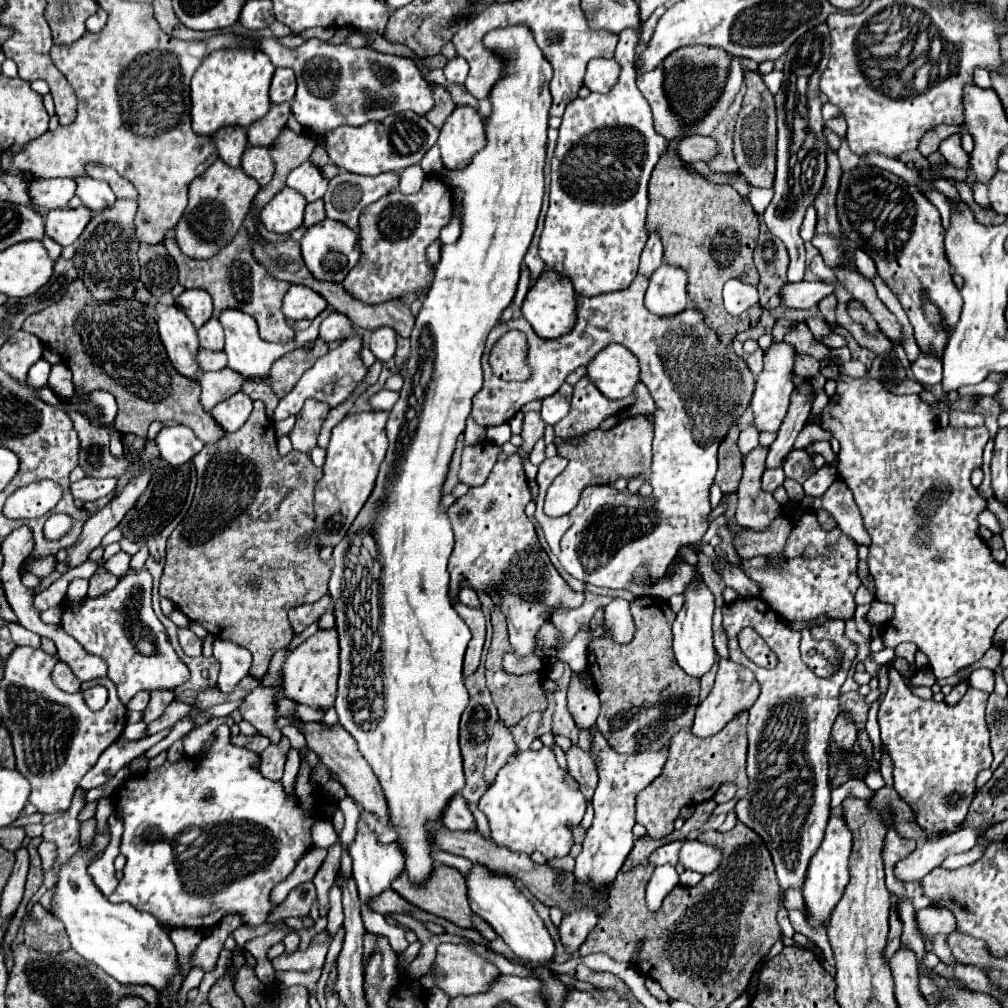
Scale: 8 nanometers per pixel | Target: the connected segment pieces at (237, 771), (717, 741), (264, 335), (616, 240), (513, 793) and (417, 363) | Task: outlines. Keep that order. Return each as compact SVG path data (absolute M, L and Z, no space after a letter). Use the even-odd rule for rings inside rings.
M219 725L217 731L213 733L213 737L205 743L205 751L199 757L189 757L189 755L181 755L175 763L165 761L163 765L155 767L155 769L147 769L141 775L133 775L129 777L117 791L115 791L115 809L121 813L123 819L123 835L121 835L121 853L127 857L127 865L123 869L123 879L119 881L117 889L109 895L109 899L113 903L131 903L135 909L139 911L147 911L151 913L161 929L165 929L167 933L171 933L173 929L181 929L181 927L189 927L189 929L207 929L207 927L215 927L223 917L227 915L239 915L243 919L245 925L261 925L269 919L271 911L277 907L275 903L271 903L271 891L279 881L285 881L285 877L289 873L293 873L295 863L301 861L301 857L305 857L311 851L311 827L321 821L321 809L325 807L325 801L317 801L315 809L303 809L297 795L295 795L295 787L291 793L285 791L283 781L271 781L267 777L261 775L259 771L261 765L261 757L245 747L237 747L231 745L231 731L227 725Z
M747 711L739 713L735 721L729 721L717 735L707 739L693 737L689 729L681 729L669 745L669 755L663 765L663 771L651 785L647 785L637 797L637 823L645 825L649 837L661 839L673 831L673 821L679 815L679 809L693 803L703 803L711 799L723 783L735 783L739 789L747 789L747 739L743 735L747 723Z
M241 229L237 233L237 237L225 249L221 249L215 257L203 259L203 261L197 261L197 259L183 255L175 239L165 239L165 247L179 267L179 283L185 289L205 289L213 297L213 307L215 307L213 313L215 315L219 315L219 311L229 309L229 307L241 309L257 321L261 339L273 341L273 343L283 343L283 341L291 341L291 337L295 337L295 331L287 325L287 321L281 313L281 299L291 285L287 281L275 281L273 277L267 275L267 271L259 265L252 255L245 229Z
M625 29L619 35L615 61L621 65L621 75L609 93L590 93L588 97L574 99L567 105L551 161L549 211L545 217L543 235L539 239L539 255L549 269L569 277L575 293L585 297L627 289L635 279L641 251L649 237L645 231L647 183L653 167L657 165L659 157L667 153L669 145L669 141L653 129L651 107L635 85L637 75L633 59L639 35L641 29Z
M549 747L539 751L519 751L487 787L479 799L479 809L487 815L493 841L511 851L531 855L539 851L547 861L565 857L573 847L573 829L585 813L579 783L561 769ZM529 801L529 803L525 803Z
M513 25L513 27L505 27L505 29L493 29L485 35L485 47L493 49L493 53L497 53L503 63L505 63L505 77L501 77L491 93L489 93L489 101L491 101L491 115L485 119L485 135L487 135L487 145L477 151L471 159L471 163L463 169L457 171L447 171L445 173L445 181L447 185L457 185L463 189L463 227L461 227L461 237L457 239L457 243L453 245L443 245L441 247L441 261L435 267L435 279L433 285L423 301L423 307L417 315L415 321L415 329L411 333L411 357L407 361L407 369L405 369L405 385L401 389L401 397L395 403L393 411L389 413L389 421L387 421L387 437L389 437L389 451L385 461L381 463L381 471L375 483L375 489L371 493L371 497L367 499L365 507L361 509L361 513L357 515L357 519L353 521L351 529L347 531L347 535L343 537L343 541L333 549L333 575L329 581L329 593L333 597L335 603L335 617L337 617L337 629L339 629L339 645L341 645L341 675L339 675L339 691L337 691L337 701L335 701L335 709L339 715L339 723L355 737L355 741L359 743L359 751L363 753L363 757L369 761L369 765L373 767L373 773L377 775L383 791L385 791L385 799L387 799L387 807L389 807L389 825L393 831L399 833L399 847L403 849L405 855L405 873L409 877L409 881L413 885L423 885L423 881L427 877L431 877L431 869L435 865L433 859L433 843L431 843L431 833L425 825L429 823L441 823L443 813L449 805L449 801L453 799L455 793L461 793L463 785L465 785L465 775L463 775L463 757L461 757L461 749L459 749L459 719L463 709L467 707L469 695L467 689L463 685L463 675L461 675L461 667L463 667L463 655L467 649L467 643L471 639L471 631L469 627L461 621L461 617L455 613L449 595L447 595L447 585L449 585L449 573L447 573L447 559L451 555L453 549L453 531L451 531L451 523L445 515L445 511L439 505L441 499L441 485L445 481L445 473L457 443L457 437L463 433L465 429L465 421L469 417L471 411L471 399L473 395L481 389L483 385L483 373L481 373L481 355L483 355L483 347L485 347L485 339L489 335L489 331L493 329L493 325L499 321L503 309L513 301L515 291L517 291L517 281L519 281L519 267L521 261L529 249L533 231L537 227L537 217L541 211L541 201L543 201L543 165L545 165L545 145L547 145L547 121L549 121L549 107L551 107L551 91L549 91L549 83L553 77L553 69L551 63L547 61L547 57L543 57L543 51L539 49L539 45L535 45L535 39L531 37L531 29L527 29L527 25Z

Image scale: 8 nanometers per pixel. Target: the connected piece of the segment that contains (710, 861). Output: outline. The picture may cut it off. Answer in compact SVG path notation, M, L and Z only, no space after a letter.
M685 841L679 851L679 863L703 875L713 873L721 863L721 851L699 841Z

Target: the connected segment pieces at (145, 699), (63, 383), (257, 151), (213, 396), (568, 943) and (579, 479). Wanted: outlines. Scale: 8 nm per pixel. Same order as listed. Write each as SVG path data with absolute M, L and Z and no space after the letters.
M148 691L138 692L128 703L127 709L133 711L143 711L150 700L150 693Z
M59 363L59 365L53 365L51 373L49 373L49 385L53 387L55 393L63 395L63 397L71 397L71 383L67 383L67 365L65 363Z
M249 147L247 153L243 153L241 169L249 177L253 177L259 185L267 185L275 171L275 165L269 157L269 149L267 147Z
M225 367L219 371L205 371L199 379L199 385L203 389L201 405L205 411L211 411L217 403L229 399L241 389L243 377L239 377L239 373L235 373L233 369Z
M579 909L579 911L571 911L563 915L559 931L561 931L563 945L569 953L575 953L579 949L587 933L593 929L595 921L597 921L595 909Z
M631 415L619 421L615 427L603 431L593 429L593 433L585 433L571 439L559 439L557 451L565 459L569 459L569 465L565 471L551 483L547 497L545 497L545 513L549 517L561 517L567 515L575 505L579 503L579 497L587 485L611 485L619 477L631 479L635 475L647 473L651 469L653 461L653 423L649 415Z

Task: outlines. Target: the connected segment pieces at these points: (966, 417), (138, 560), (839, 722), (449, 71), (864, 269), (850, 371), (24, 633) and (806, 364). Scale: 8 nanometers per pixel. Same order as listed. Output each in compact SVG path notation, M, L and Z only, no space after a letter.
M953 409L949 413L949 424L953 427L979 427L983 425L983 417L975 413Z
M143 545L140 550L131 558L129 570L138 571L144 567L144 563L148 557L149 550L146 545Z
M839 714L832 727L831 738L846 751L850 752L857 738L857 728L847 715Z
M455 57L455 59L447 61L447 67L443 71L445 71L449 83L463 85L465 79L467 79L467 73L469 73L469 65L467 65L467 61L463 57Z
M855 249L855 265L857 265L857 269L859 269L869 281L873 281L873 279L877 277L877 267L875 267L873 259L871 259L865 251L861 251L861 249Z
M849 361L841 365L841 375L851 375L851 377L865 377L867 367L861 361Z
M7 623L9 631L11 631L11 637L13 637L13 643L15 645L31 645L31 647L39 647L41 645L41 637L33 631L27 631L23 625L19 623Z
M796 355L794 373L811 379L811 377L815 377L819 373L819 361L809 357L809 355Z

